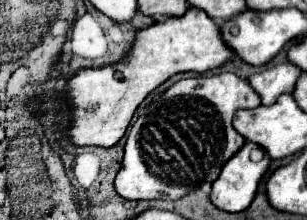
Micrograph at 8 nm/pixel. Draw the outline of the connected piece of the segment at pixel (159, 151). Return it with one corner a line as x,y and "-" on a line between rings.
223,72
217,76
197,76
175,82
163,94
159,94
157,100
145,106
145,110
133,122
125,144
125,158
115,178
117,194
125,200
179,200
195,186
201,186
203,182
215,182
225,162
233,158
245,144
243,136
233,128
235,112
251,110
259,104
261,98
251,88
251,84
231,72

